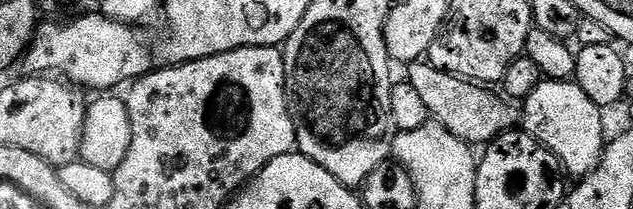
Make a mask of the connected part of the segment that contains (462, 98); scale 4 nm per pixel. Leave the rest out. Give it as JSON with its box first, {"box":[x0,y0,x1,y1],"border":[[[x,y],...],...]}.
{"box":[405,63,512,146],"border":[[[415,63],[408,69],[411,70],[405,73],[406,80],[410,81],[412,87],[421,94],[430,120],[457,135],[457,139],[461,139],[466,145],[486,146],[512,128],[510,109],[512,106],[498,92],[491,93],[495,91],[482,84],[466,81],[464,77],[454,77],[452,73],[437,71],[437,67],[429,63]]]}

